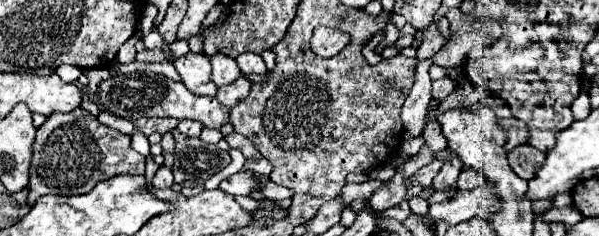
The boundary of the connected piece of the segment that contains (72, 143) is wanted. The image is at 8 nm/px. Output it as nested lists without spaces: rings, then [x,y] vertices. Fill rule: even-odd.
[[[84,109],[72,113],[52,113],[36,133],[34,157],[30,165],[28,203],[42,195],[84,195],[96,183],[116,175],[144,175],[144,157],[130,147],[130,135],[110,129]]]

